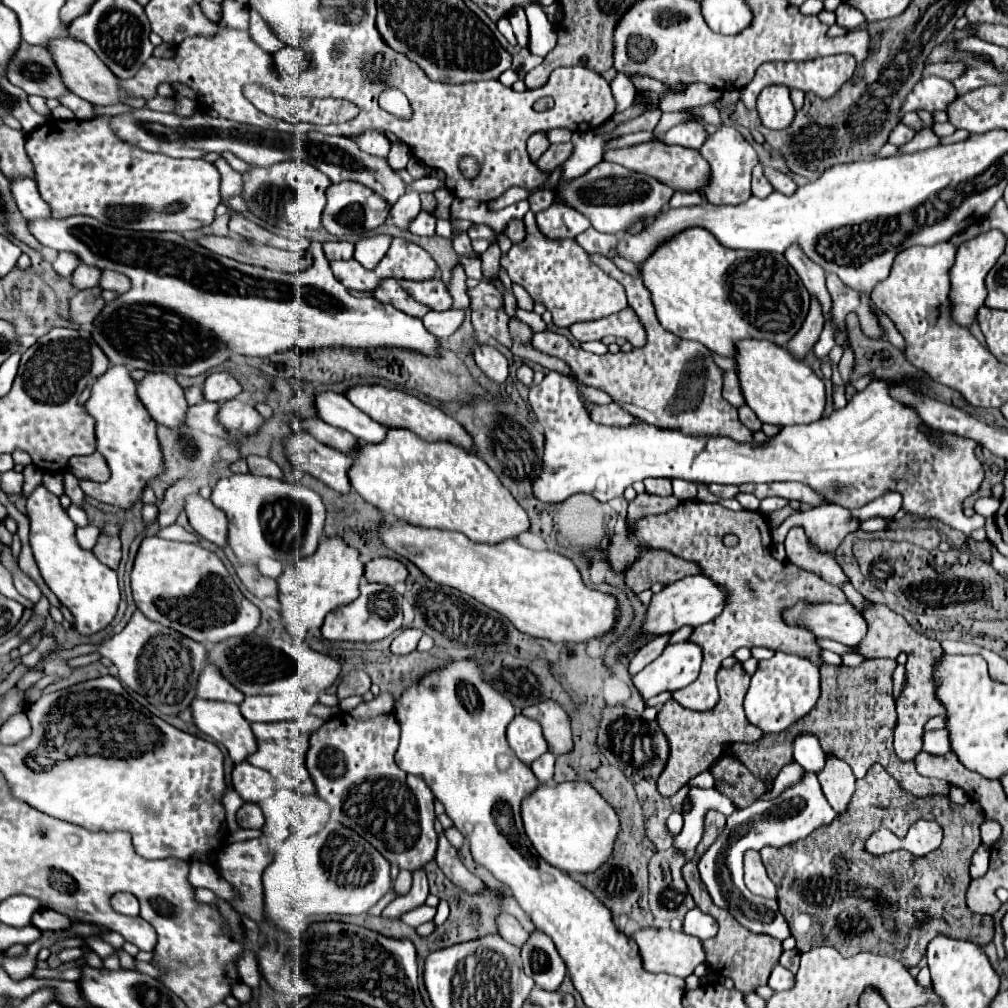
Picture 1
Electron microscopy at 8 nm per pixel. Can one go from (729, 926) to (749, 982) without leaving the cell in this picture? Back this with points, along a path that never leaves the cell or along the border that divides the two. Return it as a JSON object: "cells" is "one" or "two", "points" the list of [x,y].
{"cells":"one","points":[[730,963],[743,978]]}

